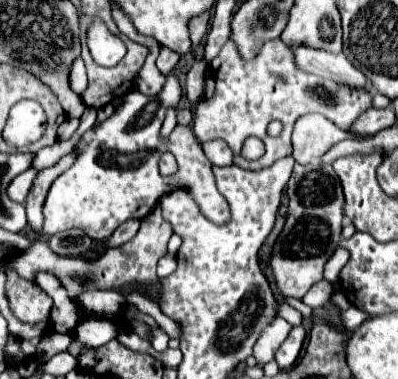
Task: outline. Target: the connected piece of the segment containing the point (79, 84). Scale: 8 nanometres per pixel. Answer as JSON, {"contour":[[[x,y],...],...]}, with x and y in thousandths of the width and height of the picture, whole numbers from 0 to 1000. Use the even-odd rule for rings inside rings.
{"contour":[[[196,150],[181,172],[176,187],[176,224],[191,245],[206,245],[221,230],[221,208],[216,208],[216,182],[211,182],[211,161]]]}

